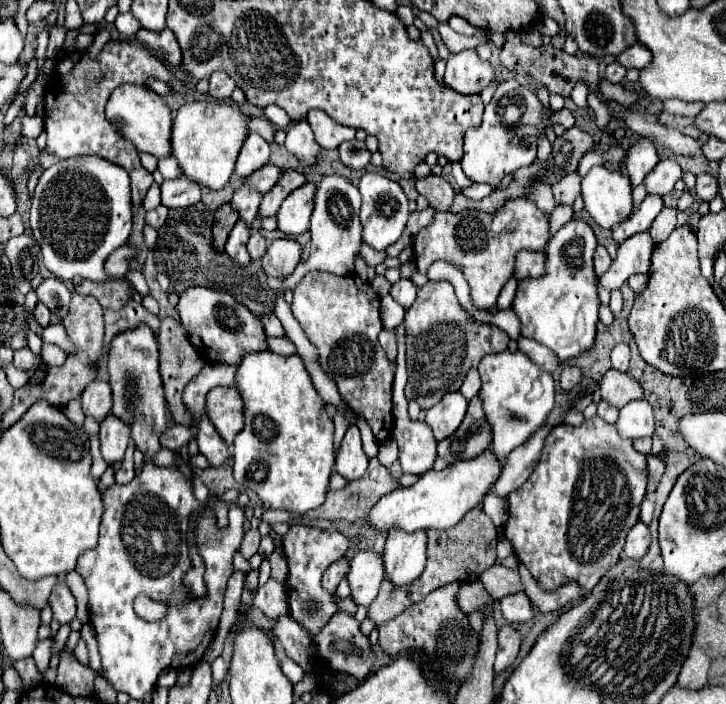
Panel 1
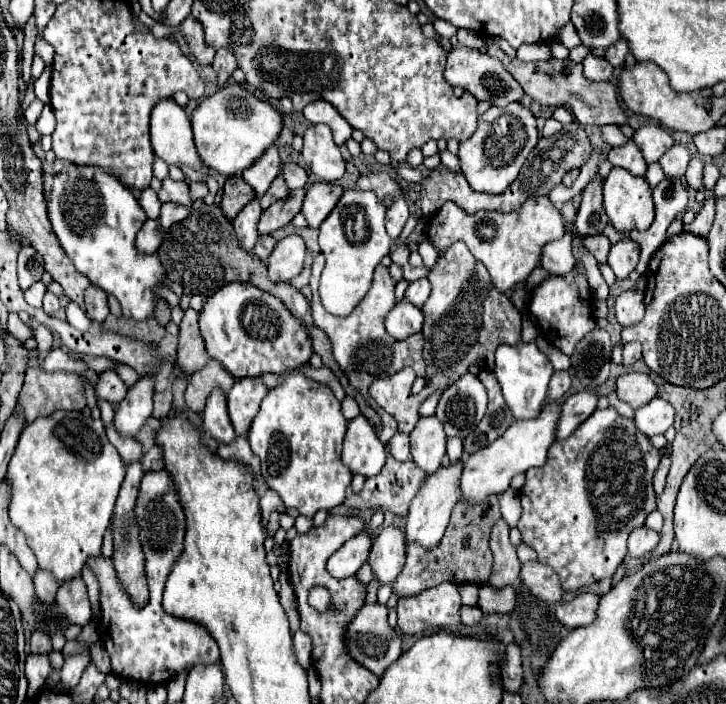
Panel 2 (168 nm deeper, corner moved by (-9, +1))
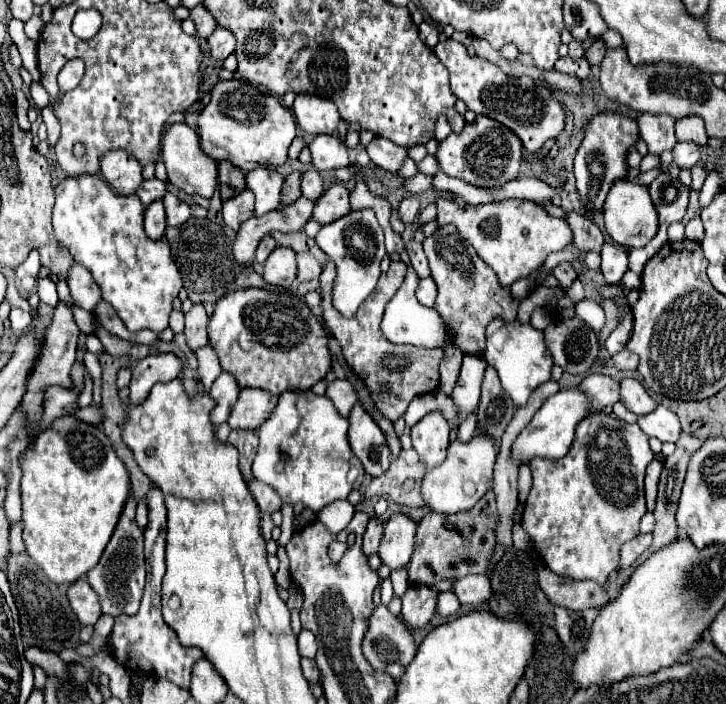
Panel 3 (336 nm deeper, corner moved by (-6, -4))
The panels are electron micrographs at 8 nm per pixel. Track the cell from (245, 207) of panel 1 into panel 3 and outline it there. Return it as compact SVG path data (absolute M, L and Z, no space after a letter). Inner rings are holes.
M293 171L285 179L283 193L281 193L281 205L289 205L289 203L293 203L301 195L301 185L299 183L301 183L301 173L299 171Z

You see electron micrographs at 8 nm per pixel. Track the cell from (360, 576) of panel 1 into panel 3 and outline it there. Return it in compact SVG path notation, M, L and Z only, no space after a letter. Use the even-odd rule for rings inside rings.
M401 513L391 515L391 519L385 523L379 557L381 563L387 565L391 571L407 567L415 545L415 529L417 523Z

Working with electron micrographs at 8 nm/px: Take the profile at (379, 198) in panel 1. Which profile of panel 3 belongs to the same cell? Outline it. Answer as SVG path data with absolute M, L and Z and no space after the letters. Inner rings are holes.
M407 197L407 199L401 201L401 205L399 205L399 219L405 225L411 225L417 213L419 213L419 197Z

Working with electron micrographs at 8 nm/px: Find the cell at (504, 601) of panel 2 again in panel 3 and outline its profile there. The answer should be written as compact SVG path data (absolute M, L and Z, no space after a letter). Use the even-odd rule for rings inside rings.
M467 575L463 579L455 579L453 591L457 593L459 601L469 607L479 607L489 603L489 597L493 597L491 579L487 575Z

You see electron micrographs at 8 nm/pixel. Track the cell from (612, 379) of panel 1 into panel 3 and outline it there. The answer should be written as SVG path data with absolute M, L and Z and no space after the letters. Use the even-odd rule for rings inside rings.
M627 377L621 381L621 403L633 411L635 415L645 415L645 413L651 413L657 403L655 399L643 389L643 385L633 379L633 377Z

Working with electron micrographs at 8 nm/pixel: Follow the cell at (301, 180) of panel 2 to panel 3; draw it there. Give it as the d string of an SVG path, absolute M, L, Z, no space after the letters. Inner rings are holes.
M305 171L301 175L301 193L313 201L323 193L323 179L317 171Z

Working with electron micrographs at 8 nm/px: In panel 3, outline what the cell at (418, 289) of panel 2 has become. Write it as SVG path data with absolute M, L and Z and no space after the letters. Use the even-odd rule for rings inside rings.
M431 277L421 279L421 281L419 281L419 287L417 287L417 291L415 291L417 301L419 301L421 305L425 305L425 307L433 307L435 295L437 295L437 289L435 289L433 279L431 279Z

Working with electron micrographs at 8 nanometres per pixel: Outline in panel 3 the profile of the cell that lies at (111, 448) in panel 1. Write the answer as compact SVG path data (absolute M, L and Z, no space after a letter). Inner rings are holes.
M173 353L147 355L133 367L133 377L129 383L129 389L131 389L129 403L141 405L143 401L147 401L151 387L155 383L159 383L159 381L165 383L165 381L175 379L181 373L181 369L183 369L183 365L181 365L179 357L175 357Z

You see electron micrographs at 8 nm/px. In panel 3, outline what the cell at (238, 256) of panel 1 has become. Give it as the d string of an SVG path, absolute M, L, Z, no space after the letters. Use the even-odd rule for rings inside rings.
M245 189L243 193L231 197L223 203L223 221L235 233L241 227L241 223L245 223L247 219L253 217L253 199L255 199L253 193Z

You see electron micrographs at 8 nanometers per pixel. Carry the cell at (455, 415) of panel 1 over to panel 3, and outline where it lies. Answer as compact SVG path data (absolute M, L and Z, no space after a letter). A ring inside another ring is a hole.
M473 355L463 357L461 375L459 375L459 379L455 383L455 389L451 393L451 399L459 409L459 415L457 415L453 427L461 425L463 421L467 421L467 417L471 413L477 411L479 393L481 393L481 377L483 377L485 367L487 367L487 363L481 357L473 357Z

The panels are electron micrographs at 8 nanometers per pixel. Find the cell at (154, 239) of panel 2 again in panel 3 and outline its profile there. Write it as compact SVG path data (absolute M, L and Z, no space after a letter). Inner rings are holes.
M155 201L145 209L145 233L147 237L151 237L151 241L161 239L165 227L167 227L167 221L165 221L163 201Z

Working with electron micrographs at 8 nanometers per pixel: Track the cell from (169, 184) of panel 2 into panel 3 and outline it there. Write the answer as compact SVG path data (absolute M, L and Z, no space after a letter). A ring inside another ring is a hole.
M155 177L151 181L143 181L141 189L137 191L137 197L143 201L145 207L149 207L153 201L159 201L167 195L167 187L163 181L157 181Z

